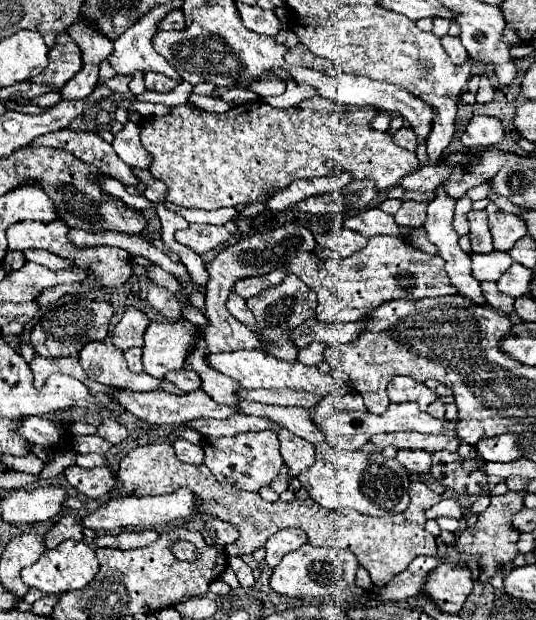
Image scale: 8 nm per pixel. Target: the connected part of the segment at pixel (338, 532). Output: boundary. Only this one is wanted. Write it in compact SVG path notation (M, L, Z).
M169 441L149 443L143 447L131 449L119 463L117 479L121 479L123 487L117 491L119 495L163 495L173 493L181 487L191 489L201 499L201 513L219 517L221 521L231 523L239 531L237 543L229 545L225 551L227 555L245 555L253 553L255 549L263 547L265 541L285 529L285 527L297 527L303 529L309 537L309 545L315 547L329 547L329 549L349 549L355 553L359 563L369 571L371 581L377 591L387 587L387 583L407 569L407 565L419 557L419 555L437 555L437 543L435 537L425 531L425 511L439 503L443 497L433 493L425 483L413 481L409 495L411 503L409 507L393 517L367 517L363 513L351 511L351 509L325 509L311 499L307 501L275 501L269 503L261 499L259 493L245 493L235 489L233 485L219 483L213 473L205 465L187 465L177 459L173 453L173 445Z

